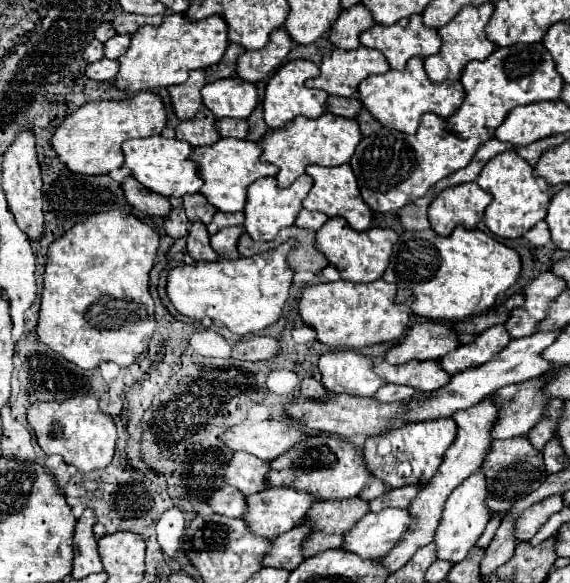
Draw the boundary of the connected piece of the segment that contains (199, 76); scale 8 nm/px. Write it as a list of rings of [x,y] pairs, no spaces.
[[[193,70],[185,84],[169,86],[171,106],[179,120],[191,120],[203,106],[199,98],[201,86],[205,86],[205,70]]]

